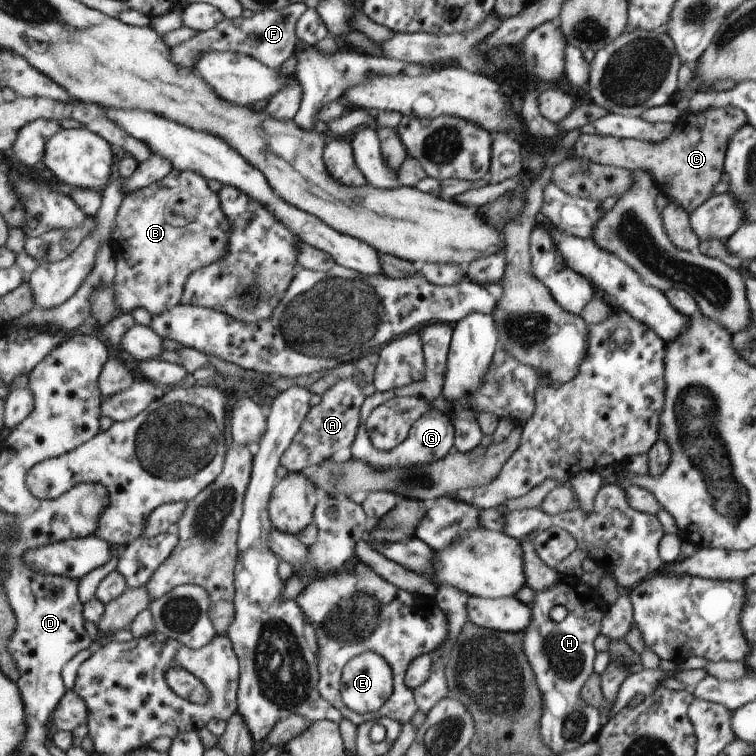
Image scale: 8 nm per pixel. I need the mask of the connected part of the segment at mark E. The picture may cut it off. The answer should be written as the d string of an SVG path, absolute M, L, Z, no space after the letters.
M362 652L347 661L340 676L340 698L354 713L381 708L392 695L392 669L378 653Z

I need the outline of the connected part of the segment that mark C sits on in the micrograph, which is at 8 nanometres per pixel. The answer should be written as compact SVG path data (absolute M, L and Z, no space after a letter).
M728 106L689 114L689 122L697 122L697 128L688 128L686 131L680 122L663 142L658 143L607 135L579 134L572 145L573 155L600 165L632 172L649 172L664 199L676 203L687 214L691 214L713 195L713 186L719 182L723 172L724 152L729 139L739 128L745 126L747 114L741 112L741 109Z

